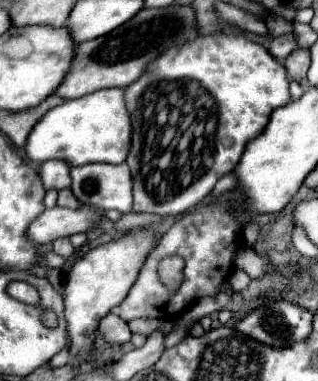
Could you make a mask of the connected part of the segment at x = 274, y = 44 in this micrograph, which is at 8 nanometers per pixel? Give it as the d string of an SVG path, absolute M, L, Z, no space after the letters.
M294 35L276 37L276 39L272 39L270 45L268 45L270 55L272 55L274 59L278 59L278 61L284 61L284 59L292 53L292 49L296 49L296 37L294 37Z

